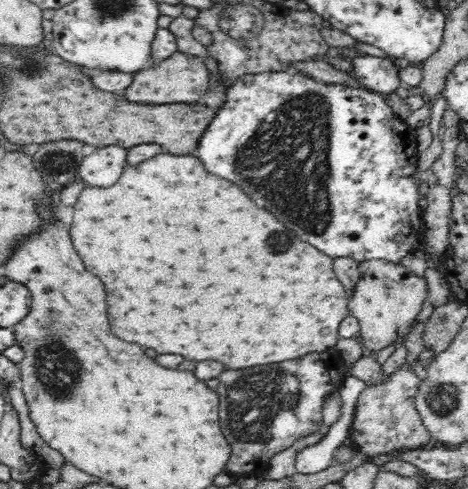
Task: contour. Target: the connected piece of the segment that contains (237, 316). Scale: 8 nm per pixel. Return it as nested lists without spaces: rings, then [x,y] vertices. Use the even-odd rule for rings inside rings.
[[[189,153],[187,156],[173,156],[173,154],[157,154],[139,166],[127,166],[121,180],[109,188],[85,188],[80,192],[79,202],[75,204],[73,224],[71,224],[71,238],[73,246],[83,258],[85,266],[101,278],[107,290],[107,316],[113,332],[127,340],[139,342],[147,348],[157,350],[159,354],[181,354],[187,360],[219,360],[227,364],[227,368],[249,368],[259,364],[273,364],[285,362],[293,358],[301,358],[309,352],[323,352],[337,344],[339,340],[339,326],[351,314],[345,287],[333,274],[333,260],[322,253],[316,246],[303,242],[301,238],[289,236],[289,230],[267,210],[259,208],[239,186],[209,174],[201,160]]]

